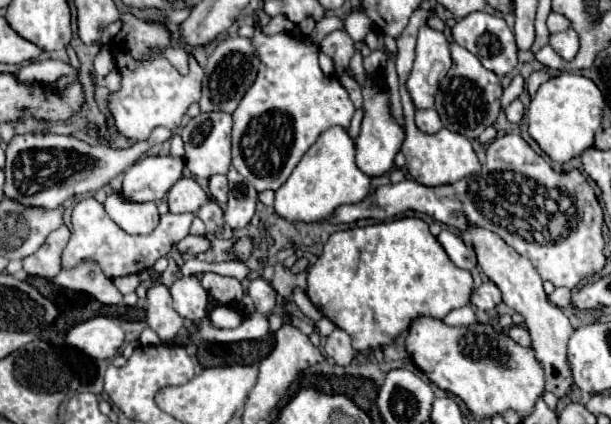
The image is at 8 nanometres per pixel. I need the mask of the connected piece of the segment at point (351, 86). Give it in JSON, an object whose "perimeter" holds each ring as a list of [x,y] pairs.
{"perimeter":[[[332,31],[322,43],[320,43],[320,51],[326,53],[334,65],[336,65],[336,77],[342,83],[342,87],[346,87],[346,91],[350,91],[350,99],[354,103],[356,109],[362,107],[362,93],[358,83],[346,73],[346,67],[354,55],[354,43],[352,39],[344,33],[344,31]]]}

